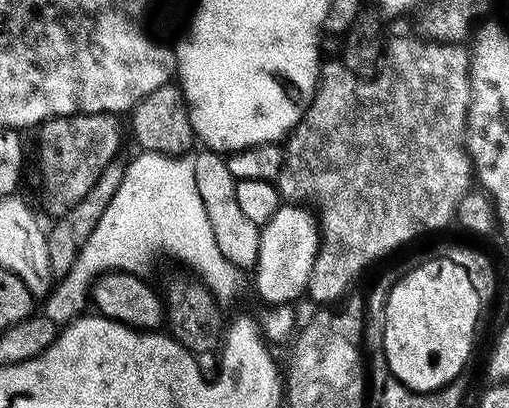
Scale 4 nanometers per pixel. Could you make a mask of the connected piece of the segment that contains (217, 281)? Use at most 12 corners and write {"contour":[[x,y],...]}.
{"contour":[[193,156],[127,164],[78,261],[51,288],[58,327],[87,312],[103,273],[161,253],[215,301],[240,270],[216,247]]}

